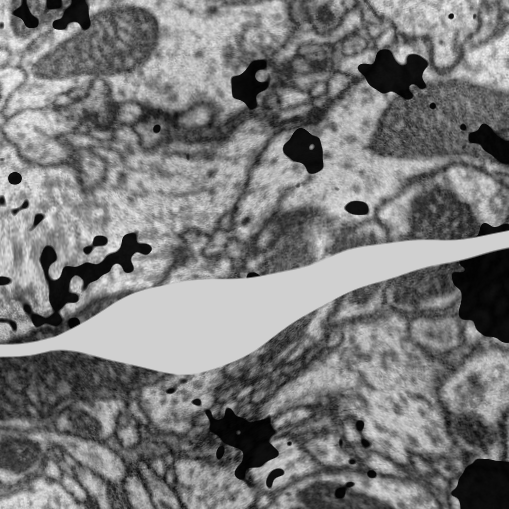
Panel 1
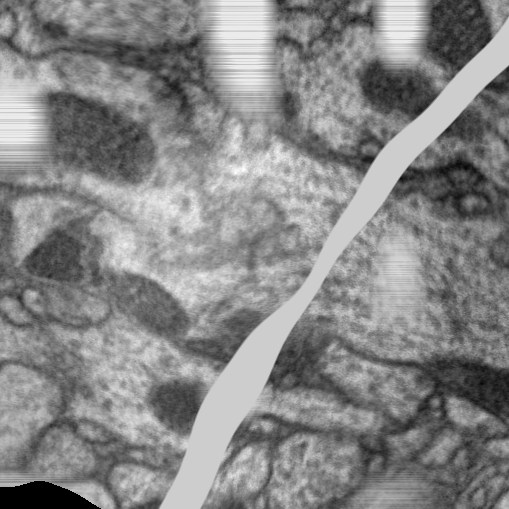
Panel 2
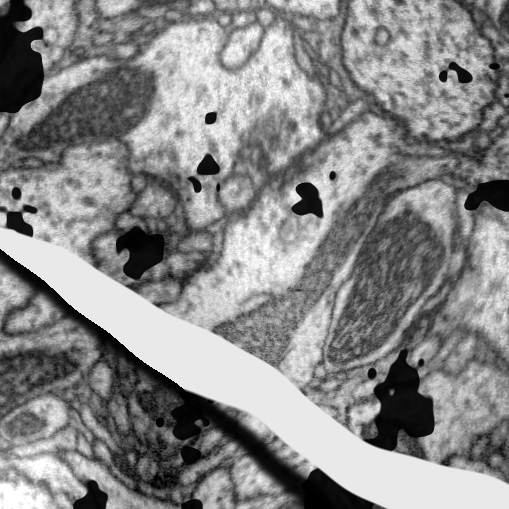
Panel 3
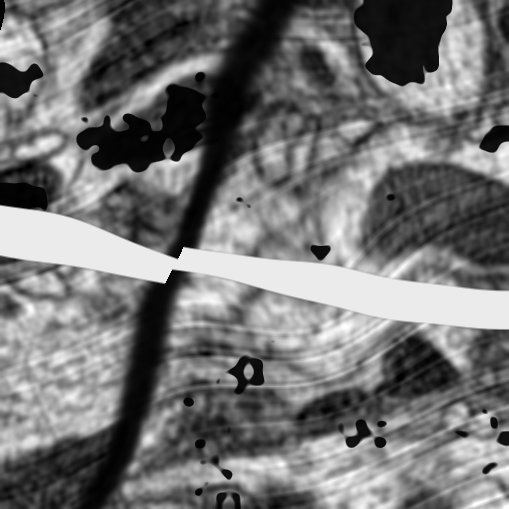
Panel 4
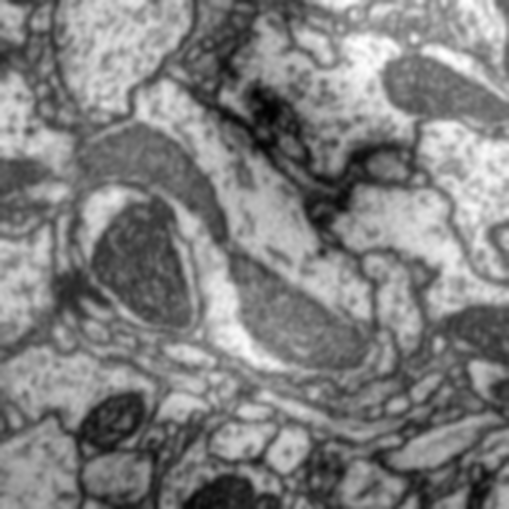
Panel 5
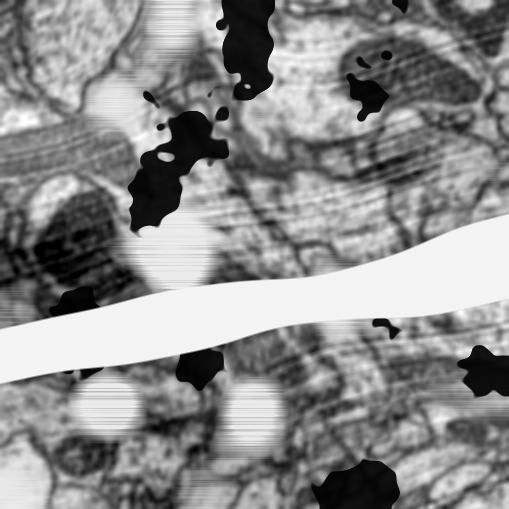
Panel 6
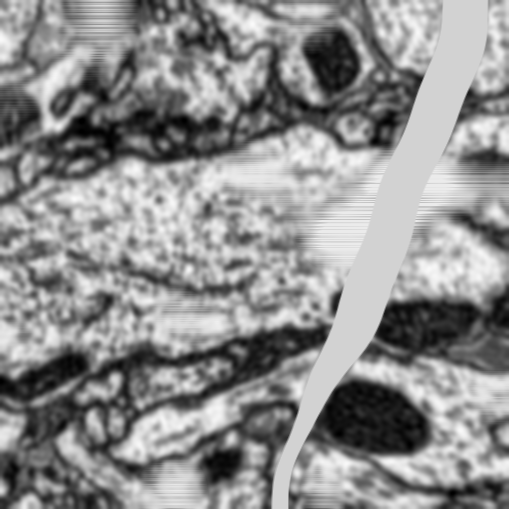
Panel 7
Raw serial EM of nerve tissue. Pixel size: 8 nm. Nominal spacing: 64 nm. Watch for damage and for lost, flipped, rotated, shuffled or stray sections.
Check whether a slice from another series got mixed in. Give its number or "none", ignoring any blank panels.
none

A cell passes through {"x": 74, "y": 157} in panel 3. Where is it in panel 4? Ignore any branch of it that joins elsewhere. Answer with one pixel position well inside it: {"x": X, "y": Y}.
{"x": 87, "y": 281}

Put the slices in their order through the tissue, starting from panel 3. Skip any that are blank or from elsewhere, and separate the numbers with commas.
3, 5, 6, 1, 4, 2, 7

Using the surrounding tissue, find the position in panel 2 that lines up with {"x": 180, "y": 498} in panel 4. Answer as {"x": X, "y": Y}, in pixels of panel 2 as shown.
{"x": 304, "y": 429}

